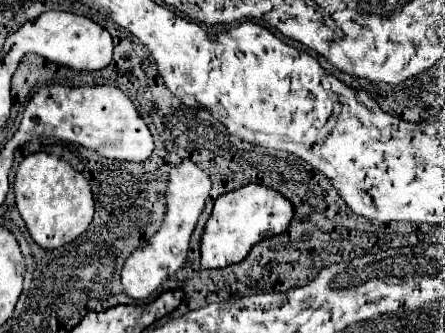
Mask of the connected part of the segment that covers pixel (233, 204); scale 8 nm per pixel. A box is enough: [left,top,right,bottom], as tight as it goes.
[200,184,294,268]

